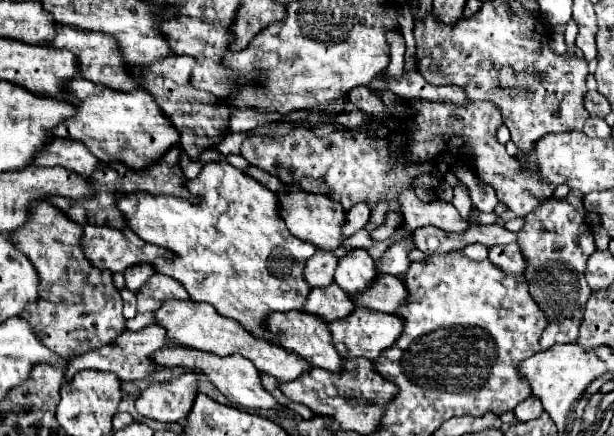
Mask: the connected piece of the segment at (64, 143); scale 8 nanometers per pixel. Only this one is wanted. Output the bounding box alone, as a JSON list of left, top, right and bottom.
[34,138,100,176]

